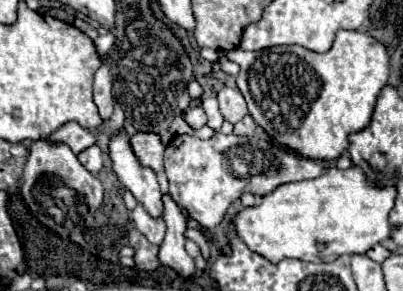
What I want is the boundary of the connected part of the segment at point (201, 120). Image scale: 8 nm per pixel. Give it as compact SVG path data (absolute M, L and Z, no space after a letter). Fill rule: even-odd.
M190 105L184 113L184 119L192 129L200 129L200 127L206 125L206 113L200 105Z

